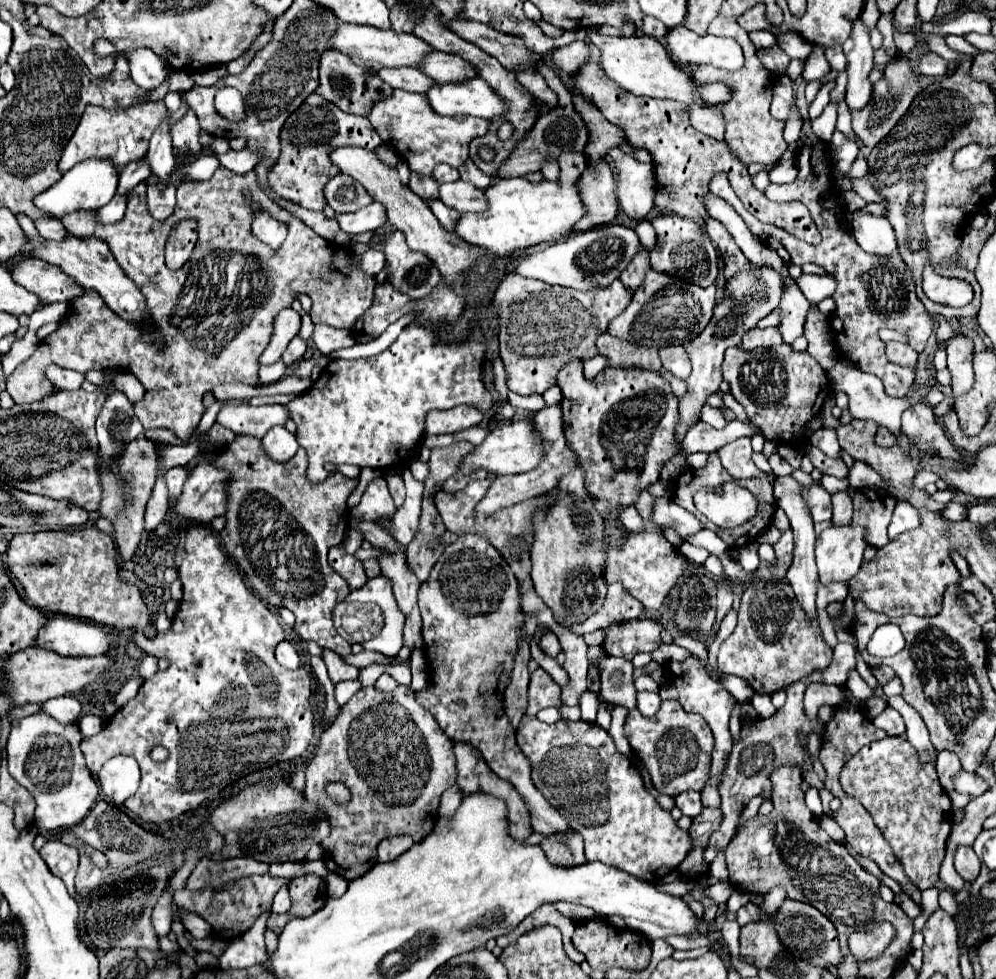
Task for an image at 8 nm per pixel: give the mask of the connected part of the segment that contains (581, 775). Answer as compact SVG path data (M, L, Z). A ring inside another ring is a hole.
M525 715L517 729L517 745L531 761L531 779L535 787L567 819L567 823L583 835L587 861L601 861L611 867L621 867L621 871L629 871L629 875L637 875L637 879L659 883L667 873L675 871L693 849L695 841L689 831L679 829L671 813L661 809L655 797L647 793L637 769L615 749L611 735L597 723L559 719L557 723L547 725L537 717Z

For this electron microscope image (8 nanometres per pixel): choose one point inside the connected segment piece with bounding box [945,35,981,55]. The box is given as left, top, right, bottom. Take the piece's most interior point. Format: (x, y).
(953, 42)

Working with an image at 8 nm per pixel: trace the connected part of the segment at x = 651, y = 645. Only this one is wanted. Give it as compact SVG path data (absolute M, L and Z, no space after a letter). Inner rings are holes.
M641 617L625 623L613 623L603 629L605 639L601 647L613 657L633 659L635 653L651 653L661 643L661 625L653 619Z

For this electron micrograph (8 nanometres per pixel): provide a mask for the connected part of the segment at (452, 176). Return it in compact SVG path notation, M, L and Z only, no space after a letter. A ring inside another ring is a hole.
M437 165L437 167L433 169L433 177L435 177L439 183L443 183L443 181L457 181L457 179L459 179L459 171L453 169L453 167L449 167L449 165Z

